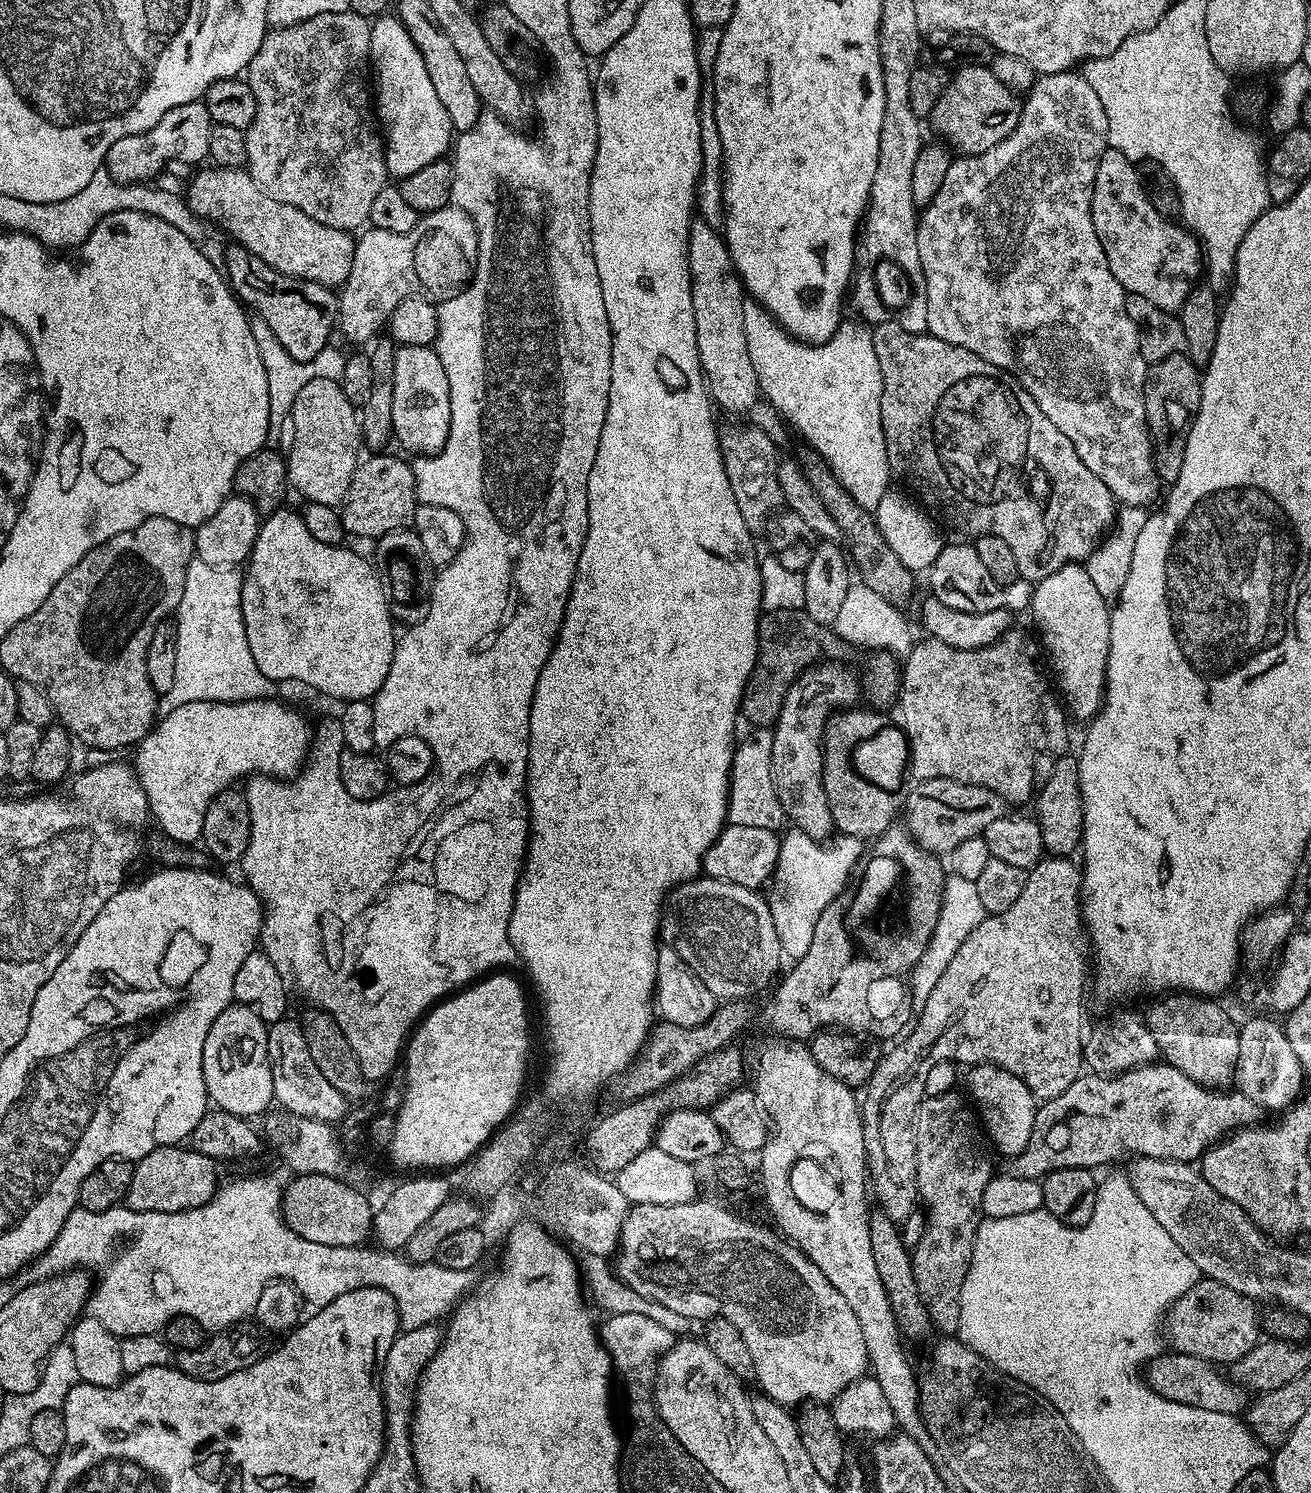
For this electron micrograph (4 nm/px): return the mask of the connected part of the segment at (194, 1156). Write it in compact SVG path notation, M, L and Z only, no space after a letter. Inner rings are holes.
M169 1146L155 1148L150 1154L135 1161L130 1178L130 1190L126 1197L126 1204L133 1212L185 1212L191 1208L200 1208L212 1201L218 1191L216 1184L217 1161L200 1152L192 1151L188 1146Z

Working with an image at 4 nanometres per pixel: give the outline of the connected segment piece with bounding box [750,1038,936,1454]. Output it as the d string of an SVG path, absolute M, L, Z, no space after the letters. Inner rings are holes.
M787 1038L771 1039L772 1040L766 1041L760 1048L760 1057L756 1060L756 1077L754 1077L752 1083L750 1083L750 1088L755 1092L755 1103L762 1109L763 1115L770 1125L770 1135L767 1137L763 1148L758 1152L758 1158L760 1158L760 1180L764 1183L764 1200L768 1203L768 1208L772 1211L772 1216L776 1219L777 1226L781 1228L779 1231L783 1233L795 1247L799 1248L805 1256L809 1256L814 1262L814 1266L818 1266L818 1270L822 1270L822 1274L826 1274L830 1286L834 1286L834 1290L838 1290L838 1294L842 1294L842 1298L846 1298L850 1310L854 1310L854 1318L858 1318L858 1322L862 1326L862 1338L866 1342L871 1375L878 1382L878 1386L882 1386L882 1394L886 1394L886 1402L890 1402L890 1410L894 1410L896 1428L899 1429L903 1435L909 1436L914 1442L918 1442L918 1446L922 1446L924 1452L929 1454L935 1453L936 1444L926 1430L924 1417L920 1414L920 1385L918 1383L918 1376L915 1371L912 1373L912 1366L908 1362L903 1348L900 1346L902 1333L900 1327L896 1325L894 1310L890 1306L888 1295L882 1286L882 1278L878 1278L878 1270L874 1267L874 1258L870 1255L870 1232L868 1230L870 1205L864 1201L864 1188L866 1192L864 1122L862 1119L862 1108L858 1103L857 1093L853 1091L853 1089L846 1087L842 1082L830 1078L830 1074L826 1074L826 1070L822 1070L822 1066L818 1066L818 1062L812 1060L810 1050L803 1043L793 1042Z

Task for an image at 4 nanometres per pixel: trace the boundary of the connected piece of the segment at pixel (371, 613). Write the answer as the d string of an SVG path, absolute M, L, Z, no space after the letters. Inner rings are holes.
M285 506L279 512L263 517L252 555L242 572L242 618L250 654L254 654L258 670L274 682L297 680L339 702L371 701L382 682L386 682L397 642L397 637L392 636L394 621L380 576L371 559L363 560L348 546L310 538L303 515L299 511L291 512L290 508Z

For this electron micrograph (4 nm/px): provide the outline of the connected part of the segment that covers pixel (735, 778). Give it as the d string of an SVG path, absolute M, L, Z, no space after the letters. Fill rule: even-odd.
M753 727L744 741L735 745L732 754L732 775L728 781L728 824L762 826L776 832L786 824L786 804L776 791L772 777L772 728Z

